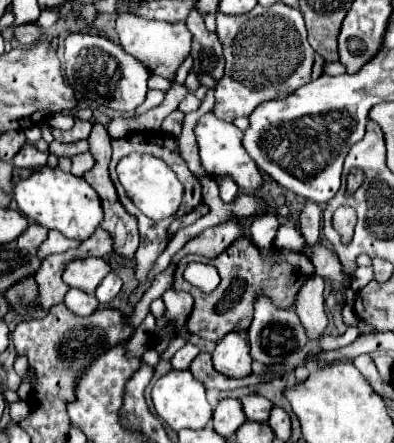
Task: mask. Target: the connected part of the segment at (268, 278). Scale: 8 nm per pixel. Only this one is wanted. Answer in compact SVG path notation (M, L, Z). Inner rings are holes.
M241 235L239 239L235 239L219 257L215 259L203 259L199 255L187 255L177 263L175 269L175 281L173 287L177 291L189 291L195 297L195 307L191 313L191 319L187 321L189 333L195 333L207 341L219 341L221 337L225 337L229 331L245 331L251 325L251 315L253 315L253 301L255 295L259 291L263 291L265 295L271 295L271 301L277 307L289 309L293 307L299 289L305 285L307 279L311 279L315 275L315 267L309 261L307 255L297 253L297 251L283 251L277 249L275 245L271 247L271 261L265 261L265 257L261 255L259 247L251 241L249 235ZM189 261L203 261L213 265L219 275L221 275L221 283L213 293L203 293L201 289L191 287L185 279L183 279L183 269Z

